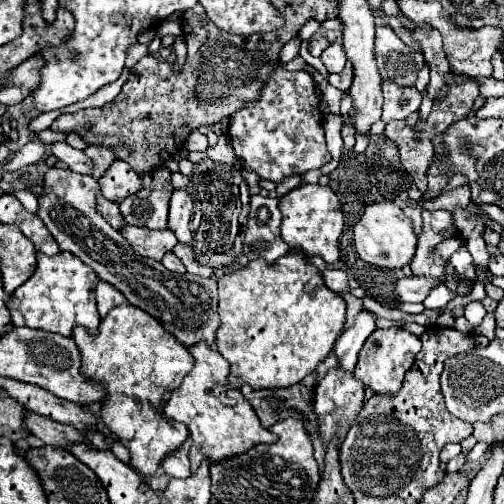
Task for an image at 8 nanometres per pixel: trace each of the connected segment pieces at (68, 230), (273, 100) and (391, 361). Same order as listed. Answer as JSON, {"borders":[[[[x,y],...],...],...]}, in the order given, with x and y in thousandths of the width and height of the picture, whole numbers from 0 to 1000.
{"borders":[[[[109,329],[93,337],[85,357],[85,385],[77,389],[73,429],[89,440],[117,492],[141,500],[145,508],[157,508],[157,516],[181,528],[204,560],[216,560],[240,575],[256,603],[296,619],[371,690],[391,679],[423,687],[435,647],[427,552],[399,552],[375,540],[351,548],[347,540],[327,536],[319,520],[276,508],[260,484],[192,421],[192,365],[196,361],[185,349],[165,349],[145,337],[121,337]]],[[[550,135],[550,143],[542,143],[542,159],[534,159],[534,167],[518,175],[514,198],[486,206],[486,214],[470,218],[454,234],[454,278],[470,313],[482,317],[486,329],[506,337],[522,357],[538,357],[550,365],[581,345],[637,333],[657,317],[657,306],[649,302],[645,290],[645,266],[637,246],[637,206],[633,206],[629,175],[621,167],[625,167],[621,151],[601,139],[573,143],[565,135]]],[[[800,651],[744,655],[720,683],[700,742],[704,742],[704,750],[720,754],[724,766],[740,770],[740,778],[784,782],[796,774],[800,750],[804,750],[808,734],[819,726],[819,714],[831,694],[835,694],[835,675]]]]}

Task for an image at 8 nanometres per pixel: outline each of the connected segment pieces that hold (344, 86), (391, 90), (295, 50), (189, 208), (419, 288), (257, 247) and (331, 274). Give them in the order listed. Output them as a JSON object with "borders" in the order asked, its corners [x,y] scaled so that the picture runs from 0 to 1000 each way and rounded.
{"borders":[[[[685,127],[685,135],[673,147],[653,147],[653,167],[673,175],[673,179],[692,179],[700,159],[700,131]]],[[[772,159],[756,163],[760,183],[760,242],[772,238],[804,238],[812,226],[831,218],[835,187],[823,171],[792,171]]],[[[581,75],[573,79],[558,103],[554,103],[554,127],[569,127],[573,119],[581,119],[589,107],[593,107],[593,91],[597,91],[597,79],[593,75]]],[[[367,373],[347,377],[335,405],[335,456],[343,456],[355,484],[367,488],[383,488],[383,464],[375,456],[379,425],[383,425],[383,393]]],[[[804,548],[788,560],[788,583],[796,599],[839,599],[847,583],[863,571],[887,563],[887,548],[875,548],[875,556],[859,552],[827,552],[827,548]]],[[[518,385],[498,389],[494,440],[482,472],[482,504],[494,516],[522,512],[542,524],[554,508],[573,500],[573,488],[558,476],[558,421],[550,413],[550,393],[526,393]]],[[[649,532],[641,540],[641,556],[649,563],[649,571],[657,571],[661,579],[677,583],[677,579],[688,579],[692,567],[688,567],[688,548],[681,536],[661,536],[661,532]]]]}

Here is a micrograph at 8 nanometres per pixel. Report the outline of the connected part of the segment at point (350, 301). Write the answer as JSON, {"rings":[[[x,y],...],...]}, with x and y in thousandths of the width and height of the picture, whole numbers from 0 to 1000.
{"rings":[[[681,583],[681,595],[688,599],[688,635],[685,635],[685,651],[692,651],[704,635],[704,627],[720,615],[720,599],[696,583]]]}

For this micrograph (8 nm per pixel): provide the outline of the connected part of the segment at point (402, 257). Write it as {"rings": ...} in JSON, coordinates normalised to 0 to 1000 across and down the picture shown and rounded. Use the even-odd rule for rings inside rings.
{"rings":[[[756,401],[732,409],[720,433],[704,444],[704,496],[712,512],[732,524],[756,532],[800,532],[819,516],[823,484],[827,484],[827,468],[819,460],[819,440],[780,401]]]}

